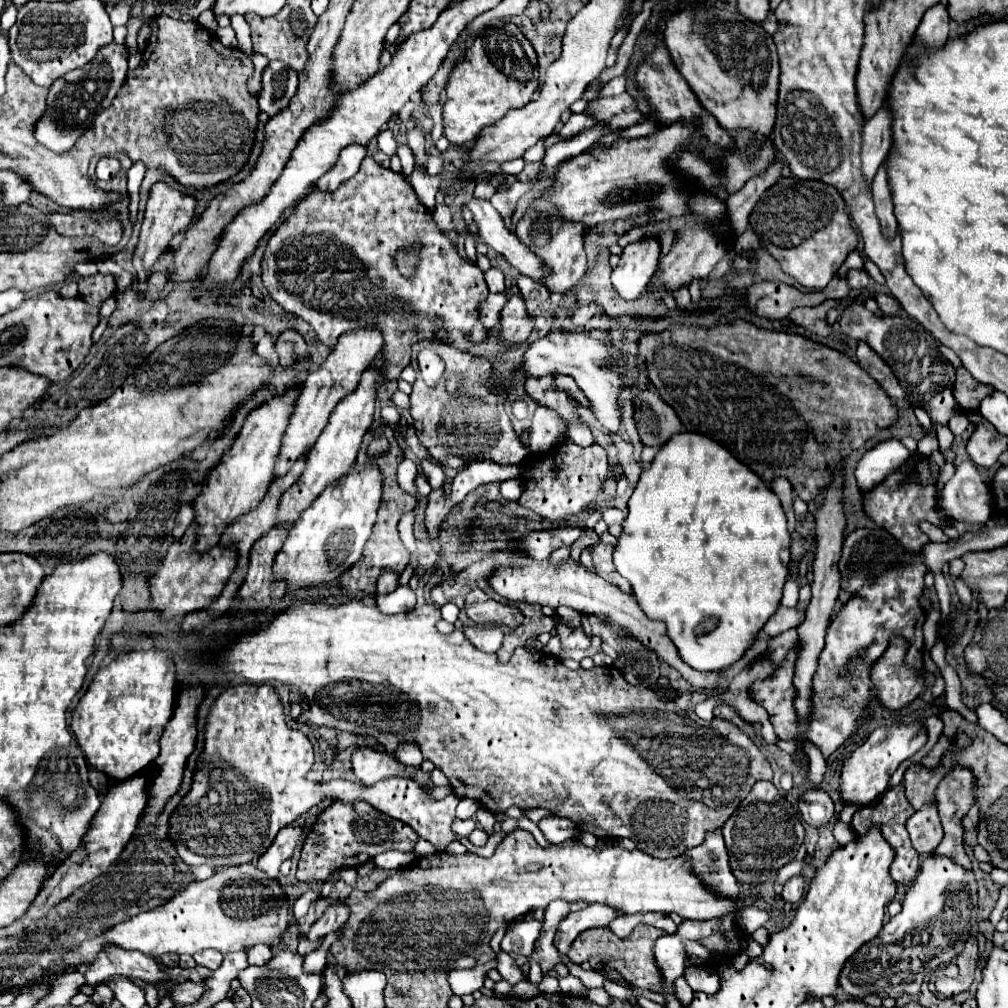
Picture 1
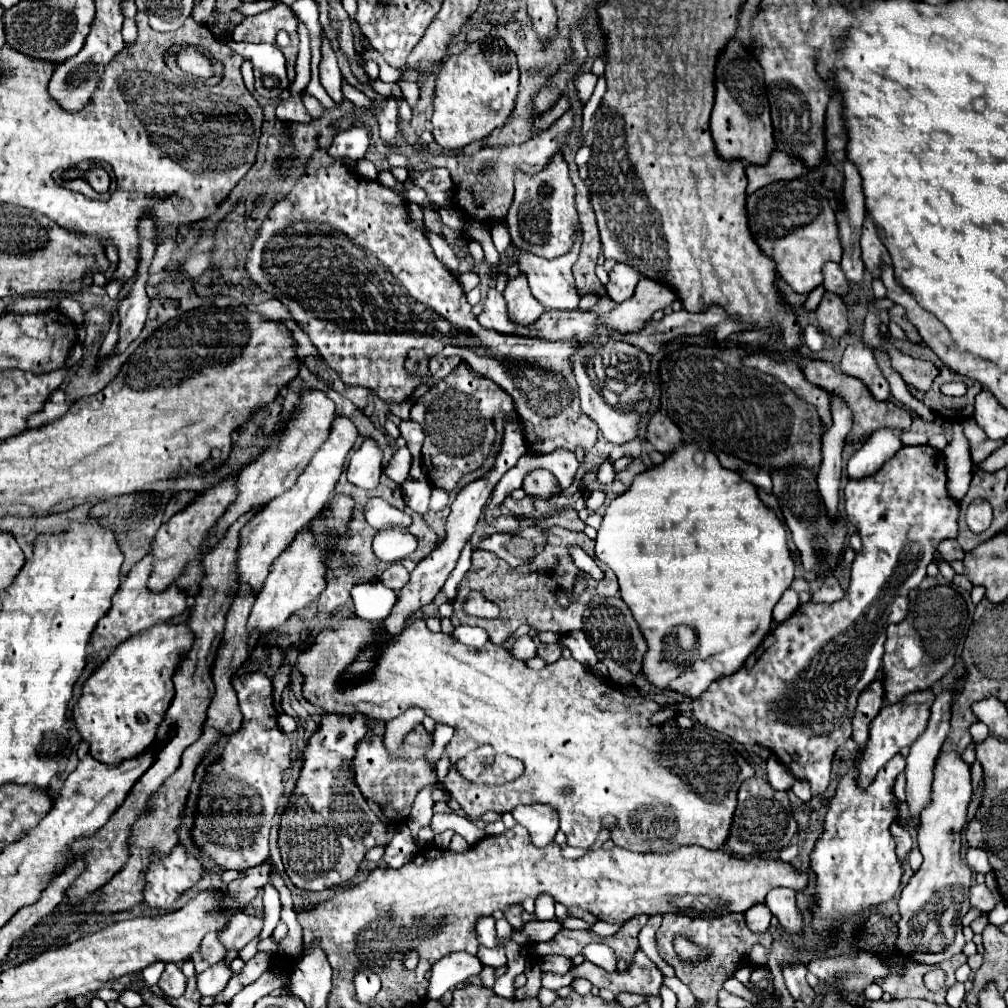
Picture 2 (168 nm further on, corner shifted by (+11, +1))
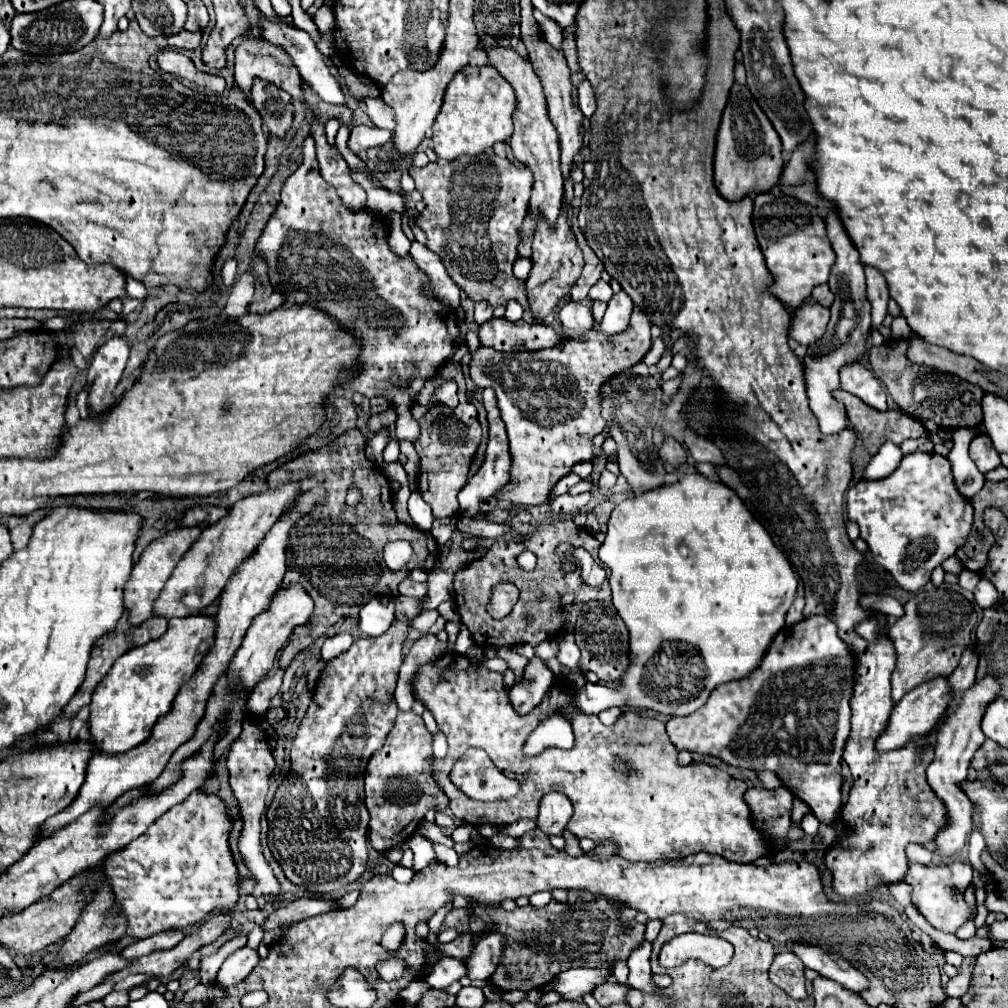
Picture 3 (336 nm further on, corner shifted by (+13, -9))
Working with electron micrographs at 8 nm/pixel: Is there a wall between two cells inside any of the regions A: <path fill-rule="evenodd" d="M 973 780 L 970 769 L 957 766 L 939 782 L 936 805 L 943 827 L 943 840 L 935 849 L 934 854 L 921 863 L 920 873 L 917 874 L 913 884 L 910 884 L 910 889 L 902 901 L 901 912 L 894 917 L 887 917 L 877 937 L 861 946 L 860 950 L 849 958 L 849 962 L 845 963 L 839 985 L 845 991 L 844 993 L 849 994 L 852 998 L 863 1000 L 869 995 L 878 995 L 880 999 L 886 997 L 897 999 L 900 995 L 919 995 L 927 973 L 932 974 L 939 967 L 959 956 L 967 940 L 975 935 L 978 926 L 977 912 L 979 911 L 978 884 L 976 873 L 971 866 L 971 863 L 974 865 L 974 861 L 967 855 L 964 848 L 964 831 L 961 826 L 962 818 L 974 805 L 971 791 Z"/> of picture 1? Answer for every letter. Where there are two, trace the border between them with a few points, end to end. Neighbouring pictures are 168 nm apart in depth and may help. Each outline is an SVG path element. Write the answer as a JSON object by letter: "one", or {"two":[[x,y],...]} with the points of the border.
{"A":{"two":[[933,855],[947,856],[967,870],[973,871]]}}

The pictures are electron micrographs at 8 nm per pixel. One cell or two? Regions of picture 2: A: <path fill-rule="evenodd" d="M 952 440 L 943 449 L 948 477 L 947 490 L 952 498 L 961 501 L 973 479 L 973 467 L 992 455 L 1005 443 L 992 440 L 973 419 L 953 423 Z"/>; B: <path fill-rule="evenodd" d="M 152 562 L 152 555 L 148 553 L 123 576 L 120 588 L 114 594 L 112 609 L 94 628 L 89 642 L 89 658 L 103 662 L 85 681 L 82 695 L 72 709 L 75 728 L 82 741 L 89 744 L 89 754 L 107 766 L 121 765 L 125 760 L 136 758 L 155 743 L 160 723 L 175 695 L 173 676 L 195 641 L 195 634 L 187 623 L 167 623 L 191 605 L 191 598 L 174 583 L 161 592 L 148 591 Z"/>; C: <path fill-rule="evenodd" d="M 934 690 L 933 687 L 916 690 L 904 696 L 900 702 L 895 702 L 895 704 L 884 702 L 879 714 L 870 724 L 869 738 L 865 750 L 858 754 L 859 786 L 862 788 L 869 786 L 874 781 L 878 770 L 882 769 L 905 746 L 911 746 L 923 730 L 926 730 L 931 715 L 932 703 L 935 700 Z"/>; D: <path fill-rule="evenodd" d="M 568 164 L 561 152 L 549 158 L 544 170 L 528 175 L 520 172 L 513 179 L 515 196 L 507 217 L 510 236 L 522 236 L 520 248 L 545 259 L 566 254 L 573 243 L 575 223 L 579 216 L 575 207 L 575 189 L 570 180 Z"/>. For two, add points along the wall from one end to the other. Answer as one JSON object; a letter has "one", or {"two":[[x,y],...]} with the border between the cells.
{"A":{"two":[[961,423],[963,434],[970,444],[970,457],[974,463]]},"B":{"two":[[166,623],[159,622],[131,634],[102,660]]},"C":"one","D":"one"}

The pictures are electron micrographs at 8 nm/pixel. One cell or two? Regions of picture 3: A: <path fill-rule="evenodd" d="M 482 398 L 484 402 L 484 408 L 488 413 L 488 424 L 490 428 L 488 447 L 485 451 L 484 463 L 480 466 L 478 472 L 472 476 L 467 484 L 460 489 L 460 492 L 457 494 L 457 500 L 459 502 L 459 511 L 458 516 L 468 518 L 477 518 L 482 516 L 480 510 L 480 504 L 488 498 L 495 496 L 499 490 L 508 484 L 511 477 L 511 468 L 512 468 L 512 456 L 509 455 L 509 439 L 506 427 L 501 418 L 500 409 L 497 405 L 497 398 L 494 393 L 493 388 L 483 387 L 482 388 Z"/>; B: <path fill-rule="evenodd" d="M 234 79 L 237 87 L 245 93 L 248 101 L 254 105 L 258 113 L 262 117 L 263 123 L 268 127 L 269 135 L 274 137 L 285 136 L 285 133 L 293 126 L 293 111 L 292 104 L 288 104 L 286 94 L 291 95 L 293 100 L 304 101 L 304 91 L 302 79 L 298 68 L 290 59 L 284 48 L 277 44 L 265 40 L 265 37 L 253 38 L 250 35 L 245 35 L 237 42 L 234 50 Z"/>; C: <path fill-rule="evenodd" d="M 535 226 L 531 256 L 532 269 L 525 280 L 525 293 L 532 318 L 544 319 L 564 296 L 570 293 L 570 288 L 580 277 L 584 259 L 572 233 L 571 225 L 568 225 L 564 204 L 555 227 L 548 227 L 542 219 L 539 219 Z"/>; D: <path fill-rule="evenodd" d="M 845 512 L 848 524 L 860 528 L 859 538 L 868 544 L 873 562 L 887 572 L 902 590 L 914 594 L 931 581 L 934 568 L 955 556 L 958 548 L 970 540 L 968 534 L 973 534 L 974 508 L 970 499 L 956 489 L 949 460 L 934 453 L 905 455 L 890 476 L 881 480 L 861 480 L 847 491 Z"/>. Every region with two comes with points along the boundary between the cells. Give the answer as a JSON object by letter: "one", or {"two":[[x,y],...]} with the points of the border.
{"A":"one","B":{"two":[[285,94],[275,83],[256,78],[250,86],[251,100]]},"C":"one","D":"one"}

